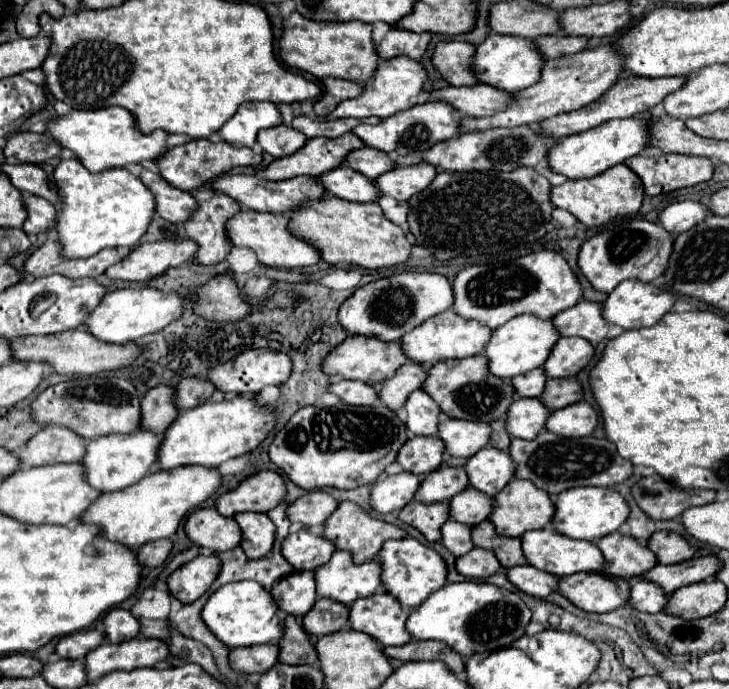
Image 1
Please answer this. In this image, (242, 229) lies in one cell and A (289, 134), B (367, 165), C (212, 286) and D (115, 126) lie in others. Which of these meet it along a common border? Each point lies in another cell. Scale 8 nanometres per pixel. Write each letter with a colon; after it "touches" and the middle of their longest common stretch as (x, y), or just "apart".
A: apart
B: apart
C: apart
D: apart

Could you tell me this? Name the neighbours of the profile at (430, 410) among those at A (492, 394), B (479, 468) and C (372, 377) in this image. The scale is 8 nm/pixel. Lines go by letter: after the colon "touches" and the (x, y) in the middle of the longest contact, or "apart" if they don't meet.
A: touches (431, 398)
B: apart
C: apart

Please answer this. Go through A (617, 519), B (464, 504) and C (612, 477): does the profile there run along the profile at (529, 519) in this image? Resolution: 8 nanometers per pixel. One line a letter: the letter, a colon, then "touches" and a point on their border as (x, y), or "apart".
A: touches (553, 511)
B: touches (492, 508)
C: touches (535, 485)

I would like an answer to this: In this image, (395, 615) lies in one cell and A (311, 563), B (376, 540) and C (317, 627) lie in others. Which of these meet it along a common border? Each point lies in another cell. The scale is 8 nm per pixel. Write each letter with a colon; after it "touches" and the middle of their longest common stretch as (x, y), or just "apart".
A: apart
B: apart
C: touches (347, 617)

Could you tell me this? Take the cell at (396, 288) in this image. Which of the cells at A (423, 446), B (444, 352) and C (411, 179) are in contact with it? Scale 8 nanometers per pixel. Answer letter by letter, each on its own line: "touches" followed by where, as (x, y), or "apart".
A: apart
B: touches (425, 320)
C: apart

